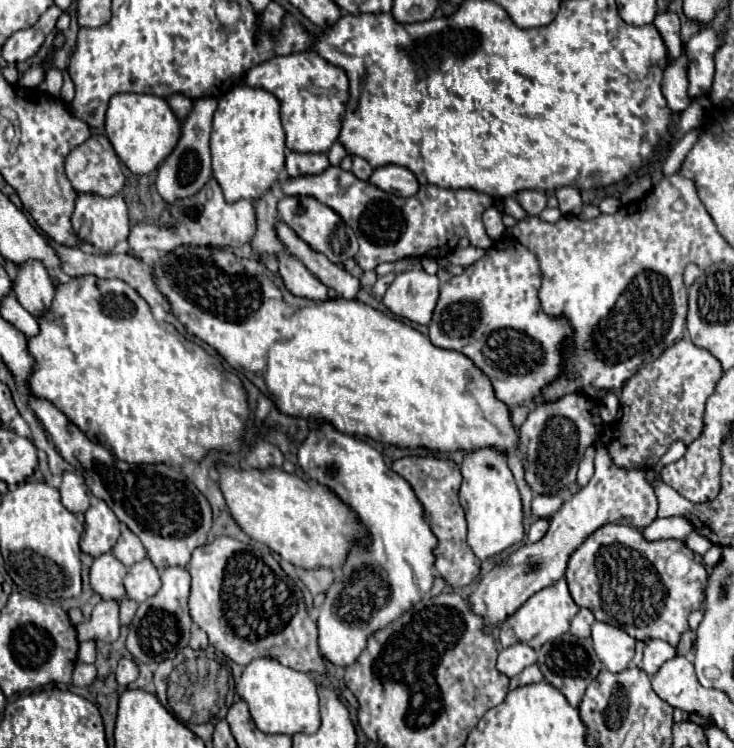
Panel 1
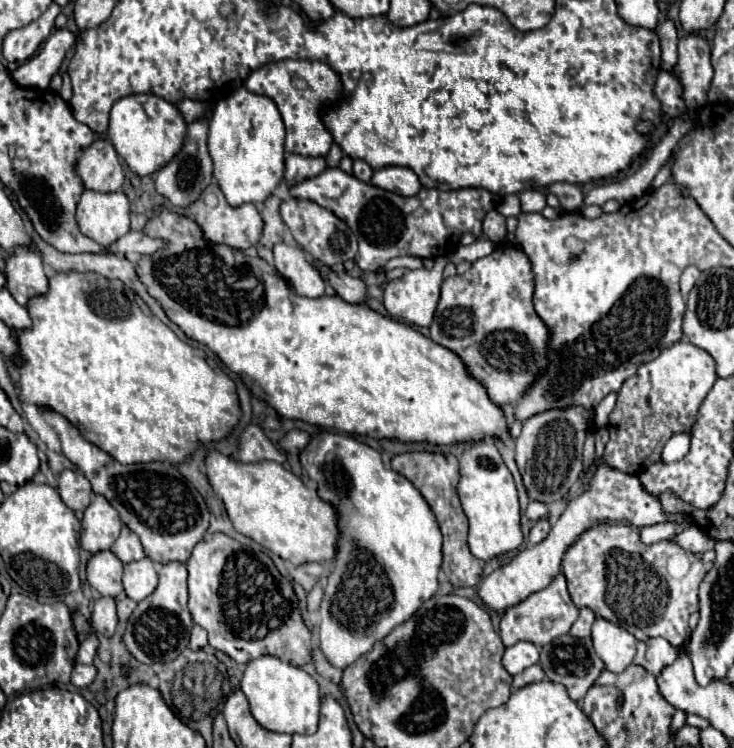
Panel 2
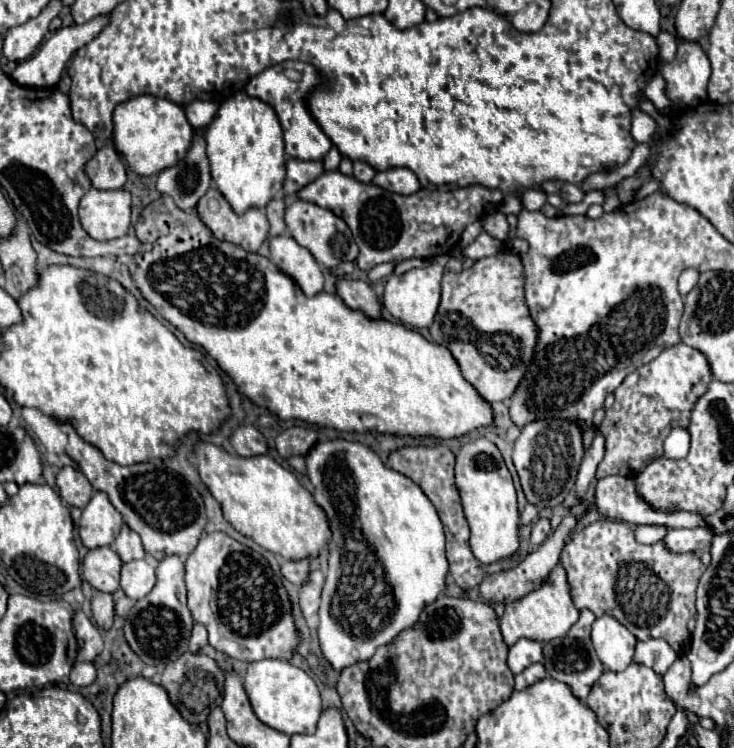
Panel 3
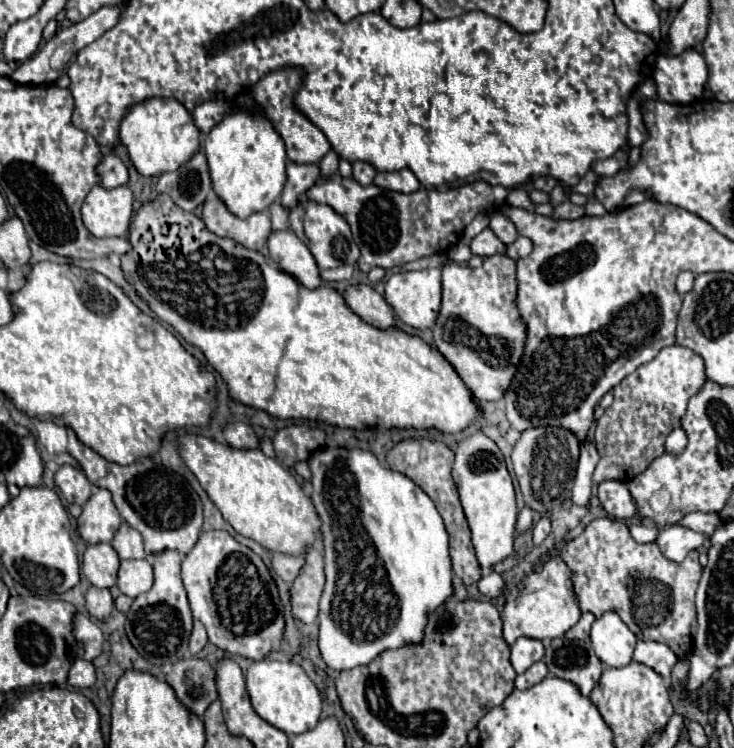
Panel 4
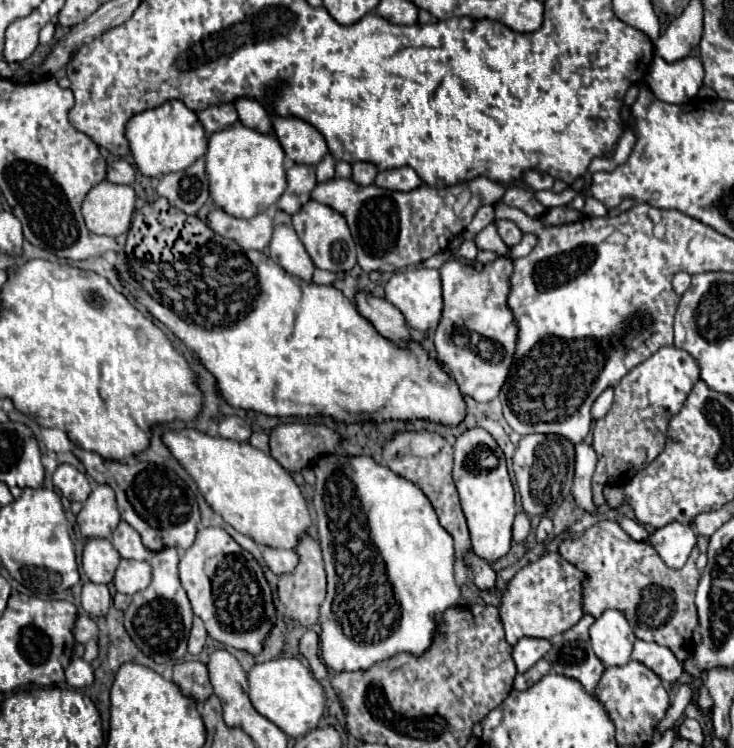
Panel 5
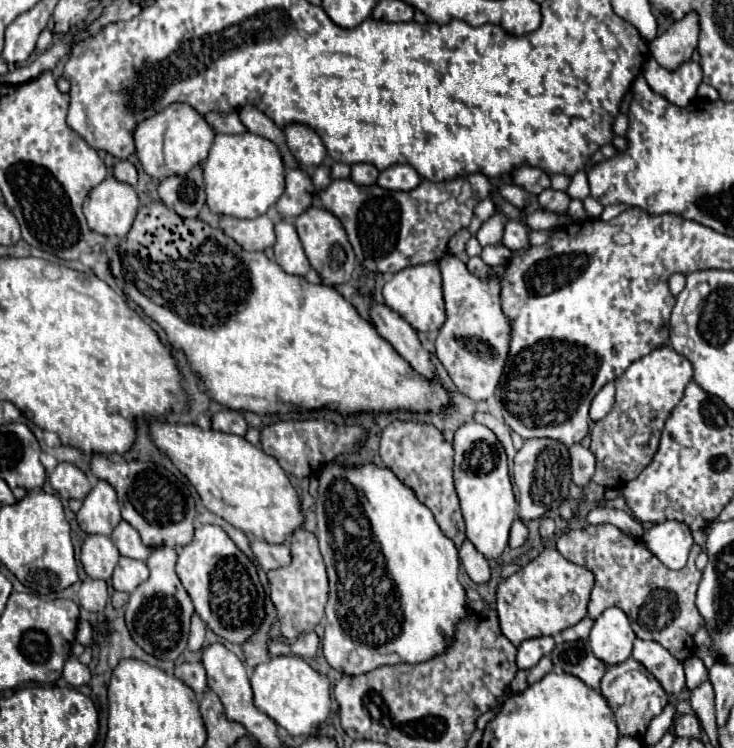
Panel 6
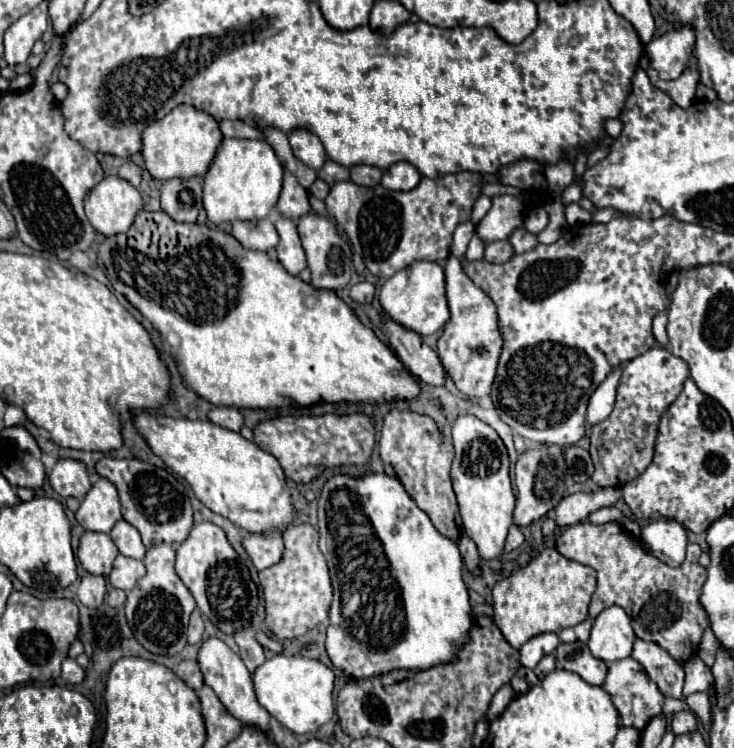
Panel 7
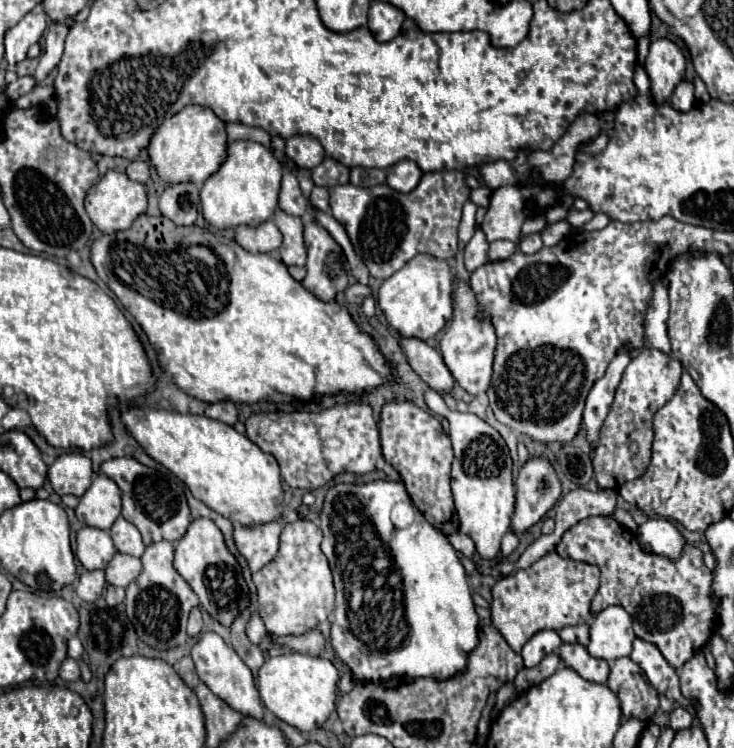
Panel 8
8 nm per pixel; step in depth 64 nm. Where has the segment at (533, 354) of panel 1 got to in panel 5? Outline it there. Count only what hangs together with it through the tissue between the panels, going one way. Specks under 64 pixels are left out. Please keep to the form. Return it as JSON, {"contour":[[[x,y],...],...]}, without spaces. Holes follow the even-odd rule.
{"contour":[[[508,256],[486,264],[482,272],[456,258],[440,266],[444,312],[434,338],[436,354],[438,360],[448,368],[460,392],[476,402],[490,402],[498,396],[512,364],[518,328],[512,312],[506,306],[510,274],[512,260]]]}

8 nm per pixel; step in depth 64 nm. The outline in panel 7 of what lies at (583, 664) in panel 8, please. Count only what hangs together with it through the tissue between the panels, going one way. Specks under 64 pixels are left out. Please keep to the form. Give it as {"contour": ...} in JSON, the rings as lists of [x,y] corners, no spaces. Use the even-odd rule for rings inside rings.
{"contour":[[[562,642],[556,650],[556,660],[558,660],[558,668],[576,672],[582,680],[594,686],[600,686],[608,672],[606,662],[594,658],[588,646],[582,642],[572,642],[572,644]]]}

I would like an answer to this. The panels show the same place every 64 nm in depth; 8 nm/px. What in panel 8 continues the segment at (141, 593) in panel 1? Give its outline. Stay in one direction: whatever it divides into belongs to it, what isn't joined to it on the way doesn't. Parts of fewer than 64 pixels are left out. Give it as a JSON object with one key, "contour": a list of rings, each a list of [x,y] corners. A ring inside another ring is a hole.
{"contour":[[[116,554],[110,564],[106,566],[106,582],[112,586],[122,586],[126,588],[140,572],[142,572],[142,562],[140,558],[128,556],[128,554]]]}

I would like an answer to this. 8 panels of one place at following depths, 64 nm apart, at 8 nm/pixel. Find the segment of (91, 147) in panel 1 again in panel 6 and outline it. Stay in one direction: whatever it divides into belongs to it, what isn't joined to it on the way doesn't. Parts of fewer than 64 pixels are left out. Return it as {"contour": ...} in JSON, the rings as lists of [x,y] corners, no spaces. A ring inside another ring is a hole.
{"contour":[[[120,160],[114,166],[114,178],[120,180],[120,182],[126,182],[126,184],[136,186],[136,182],[138,182],[138,170],[136,170],[136,166],[132,162]]]}

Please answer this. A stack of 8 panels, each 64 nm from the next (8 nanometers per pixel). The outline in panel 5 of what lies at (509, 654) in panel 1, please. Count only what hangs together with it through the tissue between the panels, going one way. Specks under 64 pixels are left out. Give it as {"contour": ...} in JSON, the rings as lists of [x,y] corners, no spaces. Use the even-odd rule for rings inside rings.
{"contour":[[[522,638],[516,646],[514,646],[514,662],[518,672],[526,672],[528,668],[532,668],[540,658],[544,658],[544,654],[550,650],[550,640],[542,640],[542,638]]]}

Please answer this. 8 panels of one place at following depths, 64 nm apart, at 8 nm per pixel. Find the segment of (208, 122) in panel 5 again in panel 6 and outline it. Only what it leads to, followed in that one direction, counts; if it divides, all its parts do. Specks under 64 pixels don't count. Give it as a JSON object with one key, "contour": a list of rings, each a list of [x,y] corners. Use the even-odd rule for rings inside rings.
{"contour":[[[210,112],[210,114],[206,114],[206,120],[220,134],[244,134],[244,132],[248,132],[248,128],[242,124],[242,120],[240,120],[240,116],[236,112],[232,112],[232,114]]]}

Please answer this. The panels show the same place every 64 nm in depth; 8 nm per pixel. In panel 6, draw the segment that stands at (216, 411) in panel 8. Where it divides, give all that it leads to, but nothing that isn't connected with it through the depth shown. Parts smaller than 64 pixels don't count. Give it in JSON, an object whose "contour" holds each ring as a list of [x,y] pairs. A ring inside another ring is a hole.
{"contour":[[[220,410],[212,416],[212,428],[220,430],[220,432],[228,432],[228,434],[236,434],[236,436],[244,436],[246,434],[246,422],[244,416],[236,410]]]}

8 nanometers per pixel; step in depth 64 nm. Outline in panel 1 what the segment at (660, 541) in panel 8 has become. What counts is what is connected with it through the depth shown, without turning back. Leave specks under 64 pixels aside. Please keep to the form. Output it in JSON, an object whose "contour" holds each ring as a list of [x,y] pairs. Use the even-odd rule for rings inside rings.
{"contour":[[[692,530],[690,536],[686,536],[684,544],[686,544],[694,554],[706,554],[706,550],[712,546],[710,540],[706,540],[706,538],[704,538],[700,532],[696,532],[696,530]]]}

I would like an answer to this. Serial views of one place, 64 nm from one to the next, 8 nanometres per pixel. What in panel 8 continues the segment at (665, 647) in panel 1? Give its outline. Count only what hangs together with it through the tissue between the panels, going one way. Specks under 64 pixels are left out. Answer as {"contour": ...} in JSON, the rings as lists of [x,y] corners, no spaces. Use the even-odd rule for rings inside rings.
{"contour":[[[636,638],[630,658],[642,668],[648,682],[658,690],[658,694],[664,694],[666,698],[676,700],[684,708],[690,708],[688,700],[684,700],[680,694],[676,670],[666,662],[666,658],[660,654],[660,650],[654,644]]]}

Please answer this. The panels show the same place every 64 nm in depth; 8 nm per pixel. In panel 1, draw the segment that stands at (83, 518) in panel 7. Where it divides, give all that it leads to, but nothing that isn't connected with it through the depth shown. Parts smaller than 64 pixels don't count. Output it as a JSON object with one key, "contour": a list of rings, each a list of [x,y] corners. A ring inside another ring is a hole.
{"contour":[[[96,500],[86,510],[84,534],[80,540],[82,552],[94,558],[100,554],[106,554],[114,548],[118,536],[120,536],[120,520],[104,500]]]}

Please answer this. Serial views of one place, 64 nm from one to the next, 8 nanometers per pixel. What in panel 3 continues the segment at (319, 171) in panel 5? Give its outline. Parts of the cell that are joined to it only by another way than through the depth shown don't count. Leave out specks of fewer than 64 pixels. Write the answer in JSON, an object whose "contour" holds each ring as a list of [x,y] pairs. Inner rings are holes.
{"contour":[[[332,146],[330,148],[330,152],[324,156],[324,160],[322,160],[322,164],[324,164],[324,170],[326,172],[330,172],[330,170],[338,170],[338,164],[340,164],[340,152],[338,152],[338,148],[336,146]]]}

